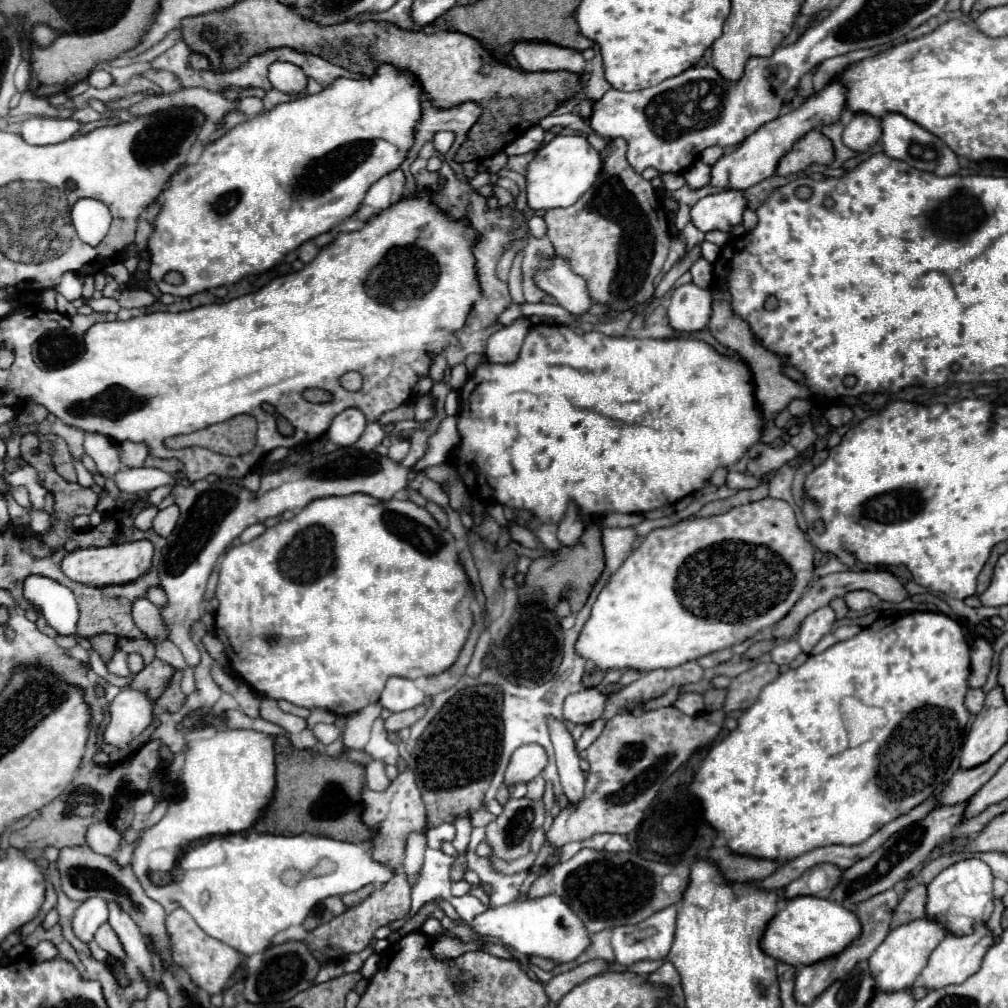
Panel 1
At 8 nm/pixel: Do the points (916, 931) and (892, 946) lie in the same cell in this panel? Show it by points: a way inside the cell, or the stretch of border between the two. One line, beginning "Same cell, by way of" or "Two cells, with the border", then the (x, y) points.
Same cell, by way of (902, 933)

